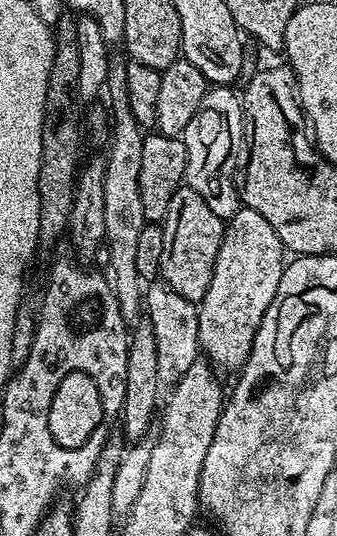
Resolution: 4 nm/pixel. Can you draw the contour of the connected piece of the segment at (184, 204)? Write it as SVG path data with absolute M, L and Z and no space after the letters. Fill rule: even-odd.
M187 185L180 186L170 197L170 205L162 220L162 265L159 278L168 284L174 293L180 293L191 303L199 304L206 289L210 289L210 277L214 277L214 265L220 242L224 236L225 220L220 219L206 206L206 201Z

